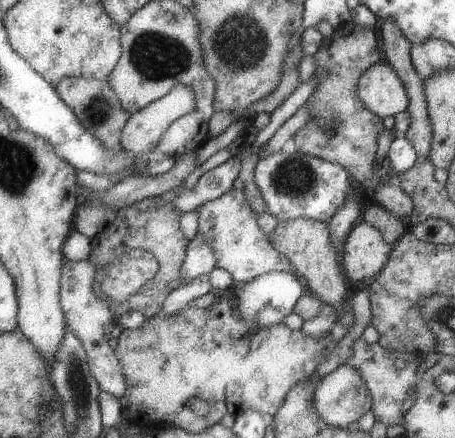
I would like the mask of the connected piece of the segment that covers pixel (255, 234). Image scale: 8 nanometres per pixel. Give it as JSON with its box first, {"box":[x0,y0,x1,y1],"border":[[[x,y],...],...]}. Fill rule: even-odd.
{"box":[196,187,293,284],"border":[[[231,187],[213,200],[196,208],[199,233],[212,248],[215,267],[223,268],[231,274],[235,284],[243,284],[255,276],[269,271],[293,273],[293,267],[279,251],[271,245],[266,234],[257,226],[256,214],[247,205],[245,195]]]}

